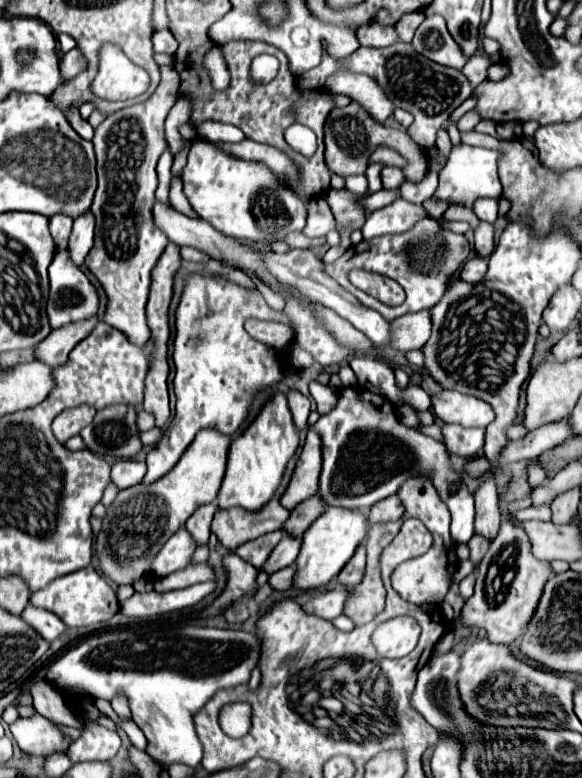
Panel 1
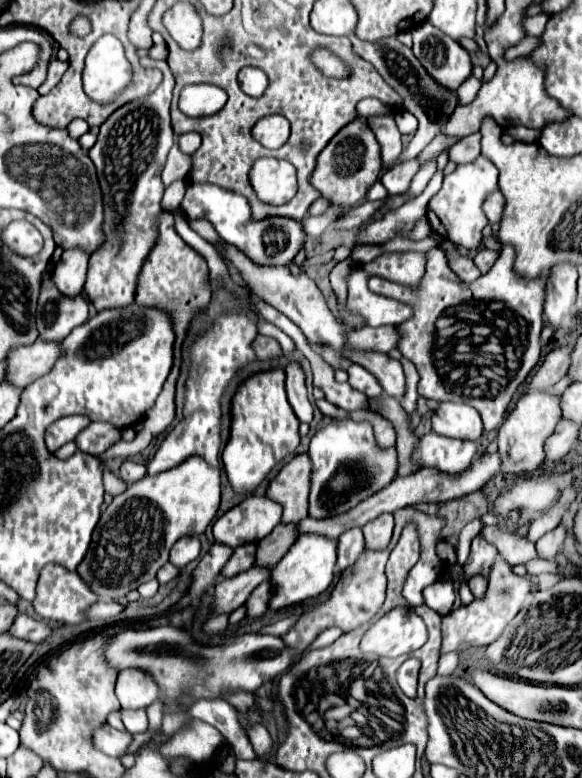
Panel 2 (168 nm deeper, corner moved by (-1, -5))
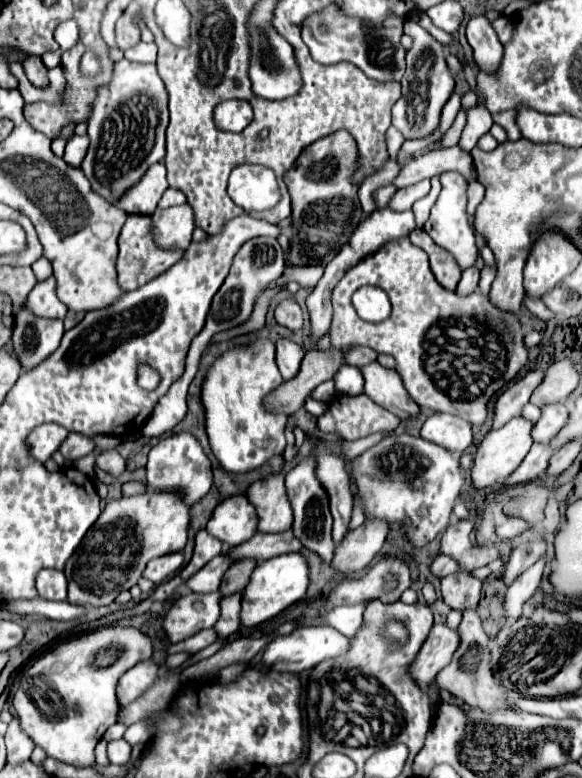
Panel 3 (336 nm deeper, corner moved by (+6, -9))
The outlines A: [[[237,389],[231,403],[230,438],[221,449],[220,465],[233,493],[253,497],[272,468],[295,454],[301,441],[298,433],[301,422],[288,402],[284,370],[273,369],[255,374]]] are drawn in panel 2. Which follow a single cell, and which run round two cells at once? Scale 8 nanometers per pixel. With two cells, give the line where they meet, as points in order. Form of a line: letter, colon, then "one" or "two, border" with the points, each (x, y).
A: one

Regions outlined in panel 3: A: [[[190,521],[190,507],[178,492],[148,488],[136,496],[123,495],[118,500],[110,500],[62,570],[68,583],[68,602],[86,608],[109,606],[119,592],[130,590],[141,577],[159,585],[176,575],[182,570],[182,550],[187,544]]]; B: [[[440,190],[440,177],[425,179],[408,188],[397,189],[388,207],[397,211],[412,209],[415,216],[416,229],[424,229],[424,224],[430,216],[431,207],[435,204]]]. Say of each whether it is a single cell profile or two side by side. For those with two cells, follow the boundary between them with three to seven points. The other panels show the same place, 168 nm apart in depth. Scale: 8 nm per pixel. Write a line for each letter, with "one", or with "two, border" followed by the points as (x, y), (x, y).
A: two, border (181, 552), (174, 551), (154, 557), (146, 564), (141, 572), (142, 576)
B: two, border (430, 179), (428, 192), (412, 208)

